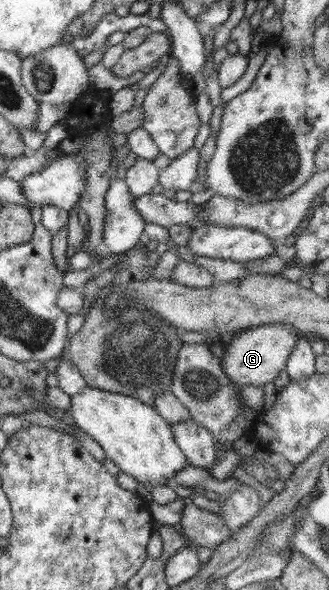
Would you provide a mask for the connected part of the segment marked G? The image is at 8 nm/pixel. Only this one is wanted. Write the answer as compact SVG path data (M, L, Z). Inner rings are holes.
M272 324L256 327L230 337L223 342L225 354L221 358L222 369L226 377L237 386L253 385L264 387L267 382L274 382L276 376L286 369L292 350L296 350L302 335L290 325Z

